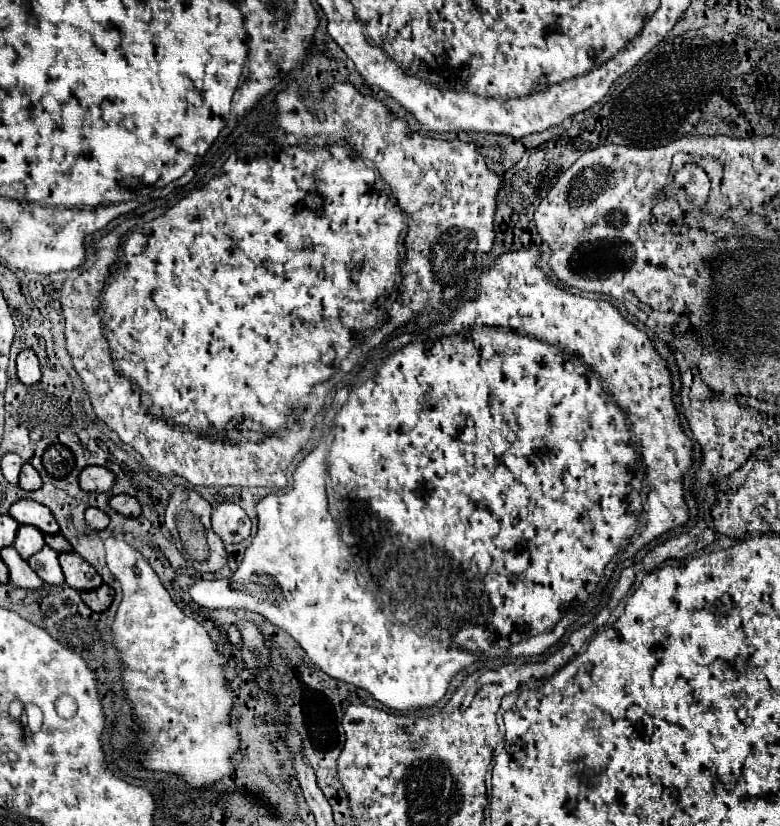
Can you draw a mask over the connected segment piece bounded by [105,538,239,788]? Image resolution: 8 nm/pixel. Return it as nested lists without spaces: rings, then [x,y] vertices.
[[[107,538],[105,552],[107,566],[123,588],[123,600],[113,620],[113,636],[115,646],[121,652],[121,660],[127,666],[123,674],[125,694],[133,706],[135,720],[145,728],[145,736],[139,740],[135,750],[145,750],[147,756],[141,756],[139,760],[147,770],[179,774],[193,788],[209,786],[233,772],[231,756],[239,750],[239,736],[229,726],[233,694],[223,676],[223,666],[227,660],[215,652],[215,644],[207,630],[175,606],[153,568],[137,550],[123,540]]]

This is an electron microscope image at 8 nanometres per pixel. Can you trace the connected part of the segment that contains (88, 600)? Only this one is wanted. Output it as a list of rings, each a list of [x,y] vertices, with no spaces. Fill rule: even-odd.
[[[107,584],[95,588],[95,590],[89,590],[89,592],[83,592],[81,598],[83,602],[93,610],[93,612],[105,612],[111,602],[113,602],[113,596],[115,596],[115,590]]]

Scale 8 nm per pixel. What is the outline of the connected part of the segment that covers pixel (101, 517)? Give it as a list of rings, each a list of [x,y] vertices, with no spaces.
[[[89,508],[85,512],[85,522],[89,524],[89,528],[93,530],[105,530],[109,524],[109,518],[99,510],[99,508]]]

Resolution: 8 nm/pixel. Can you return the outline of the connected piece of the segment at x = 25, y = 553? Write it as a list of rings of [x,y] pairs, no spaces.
[[[19,526],[13,546],[25,560],[29,560],[33,554],[37,554],[45,546],[43,532],[37,530],[35,526]]]

